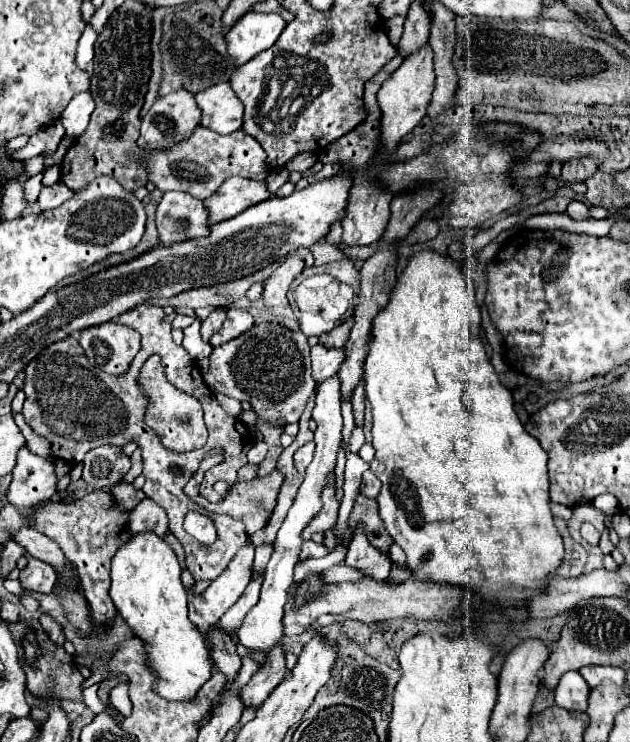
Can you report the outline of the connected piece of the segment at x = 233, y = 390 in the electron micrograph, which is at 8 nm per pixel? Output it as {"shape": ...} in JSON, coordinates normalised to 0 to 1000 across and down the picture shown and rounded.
{"shape":[[[438,437],[403,439],[387,453],[340,469],[324,512],[343,528],[397,542],[400,553],[429,571],[463,569],[463,553],[483,553],[502,523],[492,507],[492,466],[486,453]]]}

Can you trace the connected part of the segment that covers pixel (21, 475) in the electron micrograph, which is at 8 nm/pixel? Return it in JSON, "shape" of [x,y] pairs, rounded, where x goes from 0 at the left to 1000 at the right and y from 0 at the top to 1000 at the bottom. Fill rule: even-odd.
{"shape":[[[44,598],[29,606],[29,623],[19,633],[19,652],[13,660],[13,677],[48,693],[48,685],[63,674],[79,674],[89,666],[86,628],[51,612]]]}

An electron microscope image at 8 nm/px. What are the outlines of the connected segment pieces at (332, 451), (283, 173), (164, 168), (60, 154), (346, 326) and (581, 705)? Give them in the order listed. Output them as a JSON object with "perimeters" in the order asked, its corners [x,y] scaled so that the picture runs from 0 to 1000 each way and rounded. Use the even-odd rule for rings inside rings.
{"perimeters":[[[[527,507],[521,512],[514,512],[505,520],[505,531],[502,531],[502,547],[495,553],[495,563],[502,566],[505,577],[498,580],[498,596],[502,596],[502,609],[498,609],[498,620],[492,623],[492,628],[486,631],[483,639],[483,650],[467,671],[463,685],[457,687],[457,695],[448,706],[448,712],[441,714],[441,725],[435,730],[435,744],[429,749],[425,765],[422,765],[422,779],[416,784],[416,795],[413,795],[413,809],[410,814],[390,827],[384,846],[378,849],[378,863],[381,868],[387,868],[397,881],[403,879],[429,879],[432,871],[438,871],[444,865],[444,860],[451,857],[451,817],[457,811],[457,798],[460,792],[470,787],[467,784],[467,765],[476,757],[476,741],[479,741],[479,714],[502,698],[502,693],[511,685],[511,660],[521,652],[521,642],[530,636],[533,628],[533,617],[537,617],[537,606],[543,598],[543,558],[540,558],[540,520],[537,520],[537,507]]],[[[448,226],[448,229],[432,229],[419,245],[422,245],[422,251],[425,251],[425,259],[429,259],[429,261],[438,261],[438,256],[441,256],[454,243],[457,243],[457,229]]],[[[311,170],[298,186],[286,189],[270,199],[260,202],[229,199],[222,216],[232,224],[235,245],[241,245],[248,253],[254,253],[257,259],[289,256],[314,270],[324,270],[333,261],[340,261],[340,256],[346,256],[346,251],[365,237],[416,243],[429,232],[429,226],[422,226],[422,205],[416,202],[406,186],[387,181],[384,175],[352,183],[340,181],[324,170]]],[[[98,189],[98,191],[95,191],[95,197],[92,197],[92,202],[89,202],[89,208],[86,208],[86,210],[76,210],[76,213],[73,213],[73,224],[92,221],[92,218],[95,218],[95,216],[102,213],[105,202],[111,199],[111,194],[117,194],[117,189]]],[[[549,429],[543,437],[537,437],[530,445],[508,450],[508,464],[517,469],[543,469],[552,458],[552,447],[559,442],[559,429]]],[[[905,906],[889,914],[879,930],[879,949],[905,960],[930,960],[933,935],[937,925],[930,925],[930,916],[921,911],[921,906]]]]}

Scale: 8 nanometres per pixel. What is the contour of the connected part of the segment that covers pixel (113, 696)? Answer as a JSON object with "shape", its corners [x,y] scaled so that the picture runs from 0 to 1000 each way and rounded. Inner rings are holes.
{"shape":[[[187,922],[184,927],[175,930],[175,946],[197,962],[197,965],[206,965],[206,938],[203,938],[203,925],[197,922]]]}

